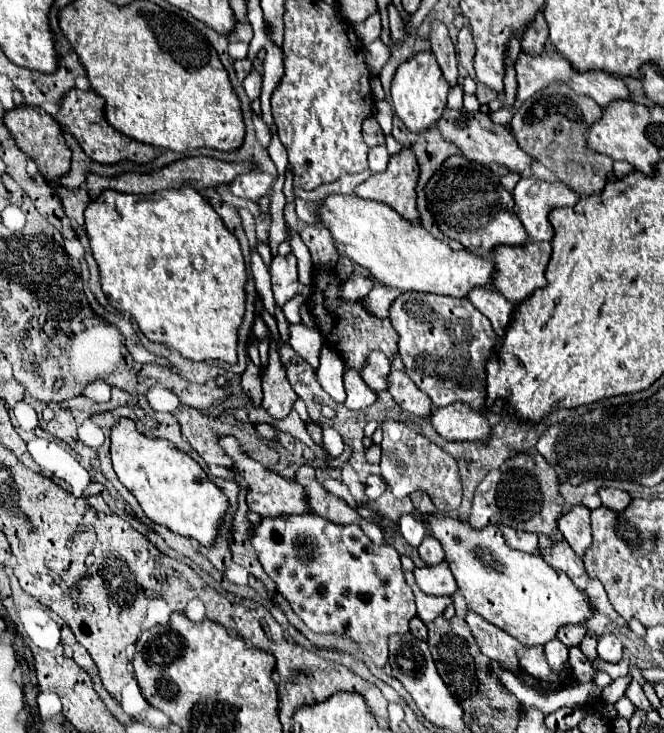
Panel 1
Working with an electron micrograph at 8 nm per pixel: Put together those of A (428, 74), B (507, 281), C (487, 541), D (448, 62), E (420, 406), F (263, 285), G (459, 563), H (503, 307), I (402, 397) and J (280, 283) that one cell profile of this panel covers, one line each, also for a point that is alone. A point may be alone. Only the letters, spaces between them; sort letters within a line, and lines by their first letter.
A
B
C G
D
E I
F
H
J

